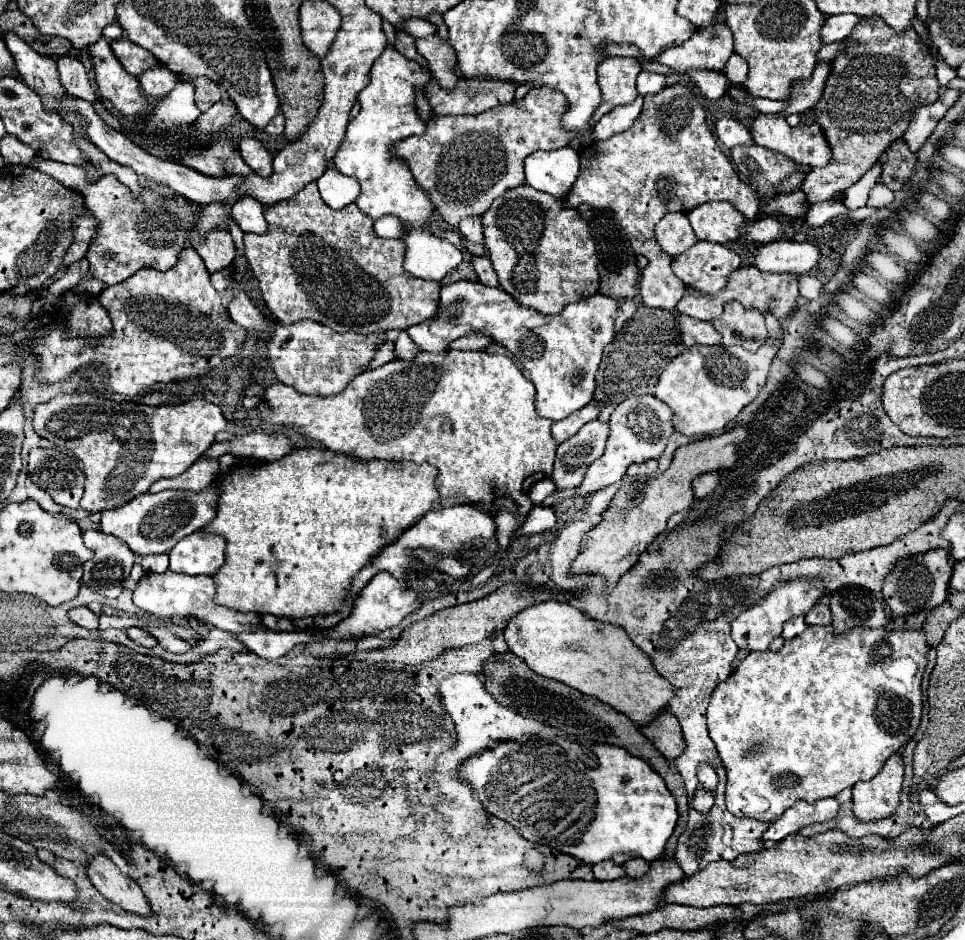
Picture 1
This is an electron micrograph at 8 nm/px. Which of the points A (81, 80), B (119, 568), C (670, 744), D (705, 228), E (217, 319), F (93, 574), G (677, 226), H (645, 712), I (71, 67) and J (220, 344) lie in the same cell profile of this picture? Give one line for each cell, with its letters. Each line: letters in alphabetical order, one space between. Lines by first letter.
A I
B F
C
D
E J
G
H

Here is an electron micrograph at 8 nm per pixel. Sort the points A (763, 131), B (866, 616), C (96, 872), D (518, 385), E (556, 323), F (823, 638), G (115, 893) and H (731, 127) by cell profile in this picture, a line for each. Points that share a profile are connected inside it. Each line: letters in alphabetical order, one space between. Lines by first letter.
A
B
C G
D
E
F
H

